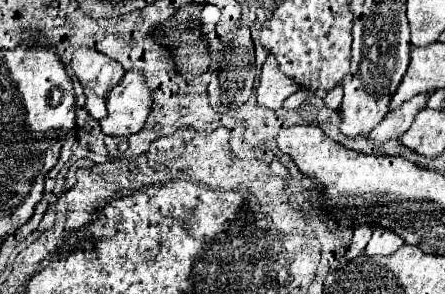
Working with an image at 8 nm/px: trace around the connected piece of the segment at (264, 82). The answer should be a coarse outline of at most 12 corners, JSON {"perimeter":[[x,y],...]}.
{"perimeter":[[267,55],[257,103],[279,109],[299,85],[283,75],[275,55]]}

